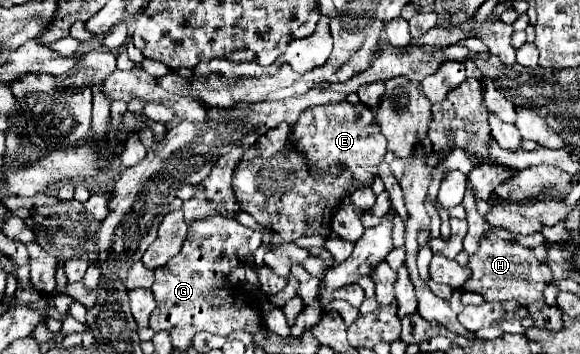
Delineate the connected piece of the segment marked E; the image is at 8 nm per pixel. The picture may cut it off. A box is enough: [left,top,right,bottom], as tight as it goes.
[292,101,386,185]

